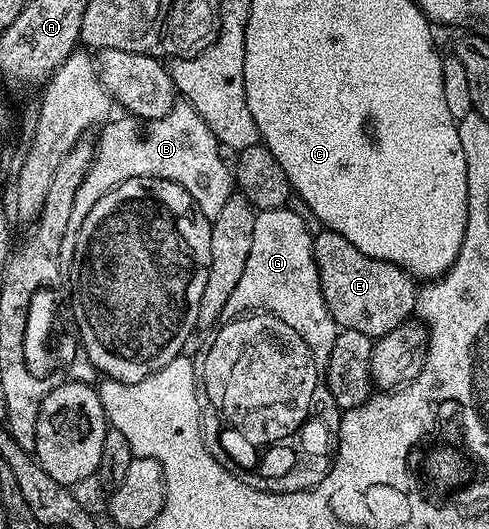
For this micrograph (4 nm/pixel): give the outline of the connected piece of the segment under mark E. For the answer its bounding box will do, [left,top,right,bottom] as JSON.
[313,228,418,339]

